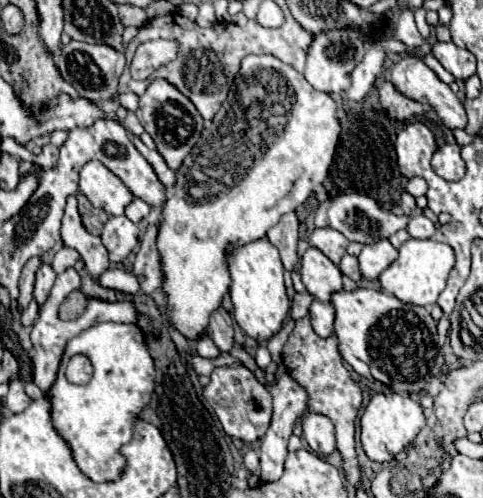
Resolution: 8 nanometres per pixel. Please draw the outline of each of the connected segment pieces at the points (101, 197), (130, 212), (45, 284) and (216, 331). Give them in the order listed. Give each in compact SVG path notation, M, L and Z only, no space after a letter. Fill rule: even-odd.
M87 162L79 172L79 190L89 198L95 208L119 216L133 200L129 188L115 176L103 162Z
M135 198L135 200L127 206L125 214L127 214L127 216L131 216L131 218L145 218L145 216L149 214L149 210L151 210L151 206L149 206L149 204L145 204L143 200Z
M41 262L41 268L37 270L37 280L35 280L35 300L39 302L39 306L45 302L45 298L49 296L53 282L55 282L55 270L49 262Z
M219 306L209 320L209 336L213 338L213 342L217 344L217 348L221 352L229 352L233 346L233 318L229 316L229 312Z

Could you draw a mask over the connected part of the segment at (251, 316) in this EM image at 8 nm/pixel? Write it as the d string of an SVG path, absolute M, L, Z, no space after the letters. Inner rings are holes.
M263 238L233 250L227 262L229 262L231 280L233 280L231 302L233 302L237 324L253 340L257 342L269 340L281 330L283 320L287 318L291 308L291 300L287 296L285 282L283 282L283 264L279 262L279 252L275 250L273 244L267 242L267 238Z

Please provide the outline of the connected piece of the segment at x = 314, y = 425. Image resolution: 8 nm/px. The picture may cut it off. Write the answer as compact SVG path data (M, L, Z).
M309 412L303 416L303 438L317 456L325 458L325 456L335 452L333 424L323 414Z

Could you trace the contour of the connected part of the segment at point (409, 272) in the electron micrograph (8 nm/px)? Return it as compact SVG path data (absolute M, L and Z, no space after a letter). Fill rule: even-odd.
M409 238L399 248L399 258L379 276L379 282L385 292L397 296L401 302L429 306L435 304L439 294L445 290L445 282L453 266L455 266L455 252L451 250L451 246L435 240Z

